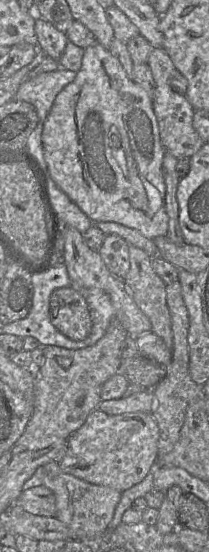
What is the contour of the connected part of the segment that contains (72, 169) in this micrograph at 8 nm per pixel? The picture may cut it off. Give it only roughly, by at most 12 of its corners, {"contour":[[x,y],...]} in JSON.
{"contour":[[101,44],[44,122],[48,176],[93,222],[166,236],[147,92]]}

